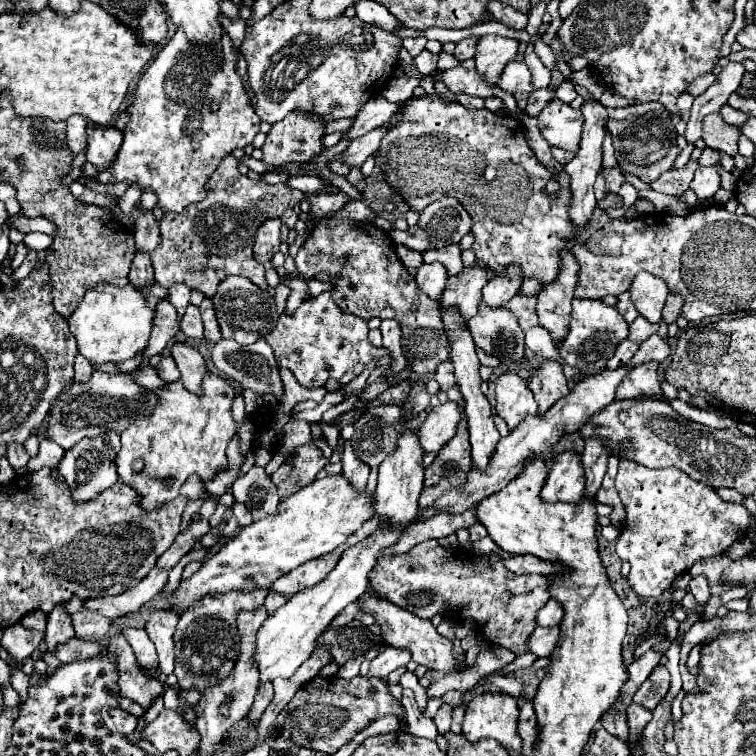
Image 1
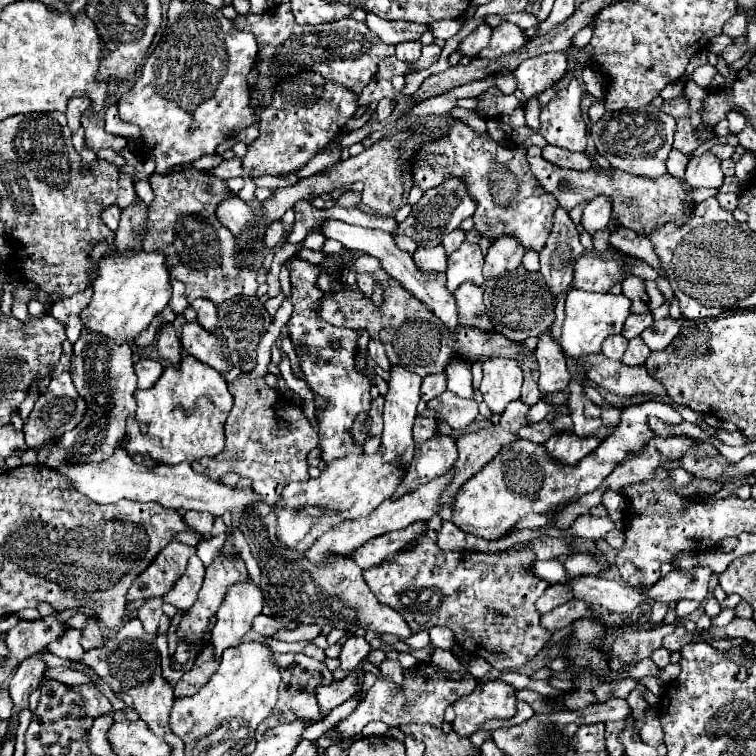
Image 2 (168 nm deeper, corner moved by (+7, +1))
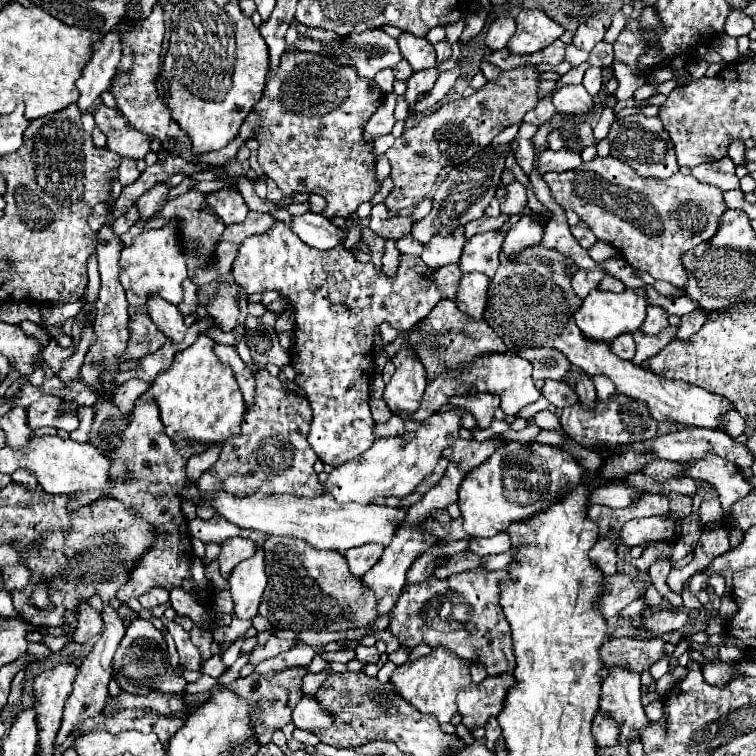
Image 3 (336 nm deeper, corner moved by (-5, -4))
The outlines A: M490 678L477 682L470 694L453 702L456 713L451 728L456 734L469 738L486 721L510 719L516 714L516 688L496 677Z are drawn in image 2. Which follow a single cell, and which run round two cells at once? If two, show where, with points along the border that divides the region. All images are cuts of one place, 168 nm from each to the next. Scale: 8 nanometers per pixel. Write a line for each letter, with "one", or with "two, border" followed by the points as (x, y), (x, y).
A: one

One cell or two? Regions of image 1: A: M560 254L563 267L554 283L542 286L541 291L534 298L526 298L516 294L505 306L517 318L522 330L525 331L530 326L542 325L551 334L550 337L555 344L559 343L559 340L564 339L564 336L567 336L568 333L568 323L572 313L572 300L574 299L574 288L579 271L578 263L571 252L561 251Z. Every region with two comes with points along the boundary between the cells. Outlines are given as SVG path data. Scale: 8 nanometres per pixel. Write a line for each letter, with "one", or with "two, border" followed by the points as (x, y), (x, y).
A: two, border (535, 297), (535, 313), (538, 324)

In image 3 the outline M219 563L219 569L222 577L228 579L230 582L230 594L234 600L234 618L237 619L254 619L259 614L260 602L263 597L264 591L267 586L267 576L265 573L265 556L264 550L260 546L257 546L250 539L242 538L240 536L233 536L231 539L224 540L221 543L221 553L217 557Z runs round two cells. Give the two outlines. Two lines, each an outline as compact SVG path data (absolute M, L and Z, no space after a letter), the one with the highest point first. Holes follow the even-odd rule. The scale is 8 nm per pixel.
M233 536L231 539L221 543L221 553L217 557L219 569L224 579L229 579L229 575L234 568L245 559L256 554L257 545L250 539L240 536Z
M257 546L256 554L239 563L229 575L230 594L234 600L234 618L254 619L267 586L264 550Z

